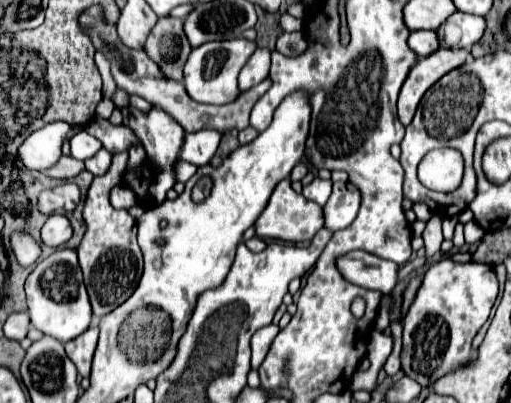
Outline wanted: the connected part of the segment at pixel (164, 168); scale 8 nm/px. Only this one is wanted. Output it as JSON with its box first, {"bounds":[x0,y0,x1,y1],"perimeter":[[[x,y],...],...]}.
{"bounds":[123,107,185,203],"perimeter":[[[129,107],[129,109],[123,109],[123,123],[133,129],[133,133],[141,139],[141,143],[143,143],[143,147],[145,147],[145,151],[147,151],[149,161],[153,161],[153,163],[159,167],[157,181],[151,185],[149,191],[151,191],[153,201],[161,203],[161,201],[165,199],[167,191],[173,189],[173,185],[177,183],[177,181],[175,181],[175,175],[171,173],[171,165],[175,165],[175,161],[179,159],[179,149],[183,147],[183,135],[185,135],[185,131],[183,131],[181,125],[177,125],[175,119],[171,119],[171,117],[169,117],[163,109],[159,109],[159,107],[153,107],[147,115],[143,115],[141,111],[131,109],[131,107]]]}

